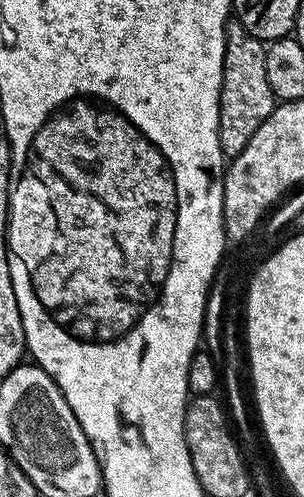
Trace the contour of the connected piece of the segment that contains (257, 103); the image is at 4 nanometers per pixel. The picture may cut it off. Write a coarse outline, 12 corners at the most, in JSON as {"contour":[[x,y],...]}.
{"contour":[[224,30],[218,139],[237,157],[278,102],[265,42]]}

